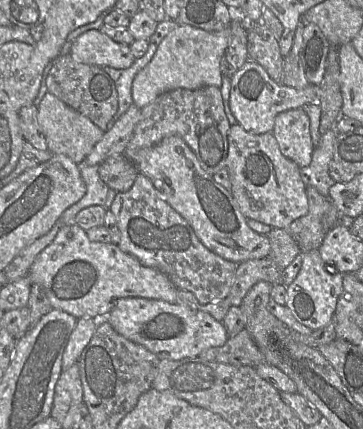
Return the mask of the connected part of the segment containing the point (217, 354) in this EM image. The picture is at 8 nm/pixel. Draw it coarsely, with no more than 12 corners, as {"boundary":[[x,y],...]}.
{"boundary":[[245,328],[223,346],[199,356],[208,361],[256,367],[267,363]]}

